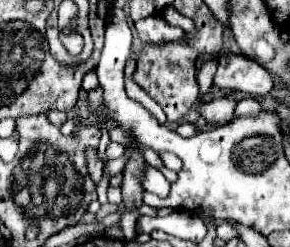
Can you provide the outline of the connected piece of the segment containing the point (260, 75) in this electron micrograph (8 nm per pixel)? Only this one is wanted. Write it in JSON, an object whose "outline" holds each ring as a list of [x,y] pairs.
{"outline":[[[221,55],[219,69],[213,83],[221,89],[237,89],[249,95],[267,93],[273,89],[273,77],[255,61],[249,61],[243,55]]]}

